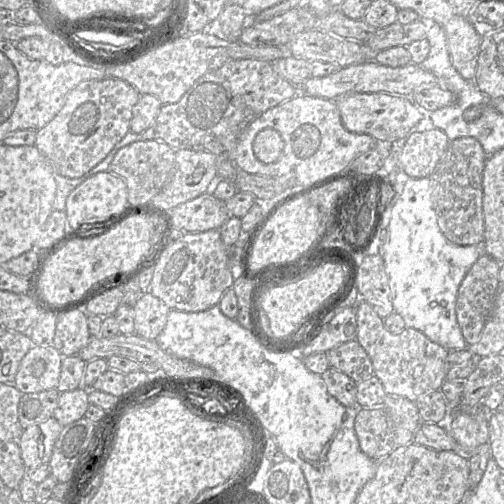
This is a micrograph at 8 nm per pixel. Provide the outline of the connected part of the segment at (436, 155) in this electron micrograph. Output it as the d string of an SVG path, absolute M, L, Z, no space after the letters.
M435 128L425 132L411 132L403 140L398 169L411 178L429 177L444 155L449 138Z

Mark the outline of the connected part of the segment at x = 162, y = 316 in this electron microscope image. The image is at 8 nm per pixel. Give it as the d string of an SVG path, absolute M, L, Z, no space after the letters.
M150 291L143 294L133 305L135 333L156 339L166 325L170 308Z

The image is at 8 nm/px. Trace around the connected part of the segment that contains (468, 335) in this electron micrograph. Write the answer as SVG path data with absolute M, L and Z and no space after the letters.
M482 254L468 270L458 289L457 320L468 347L478 342L492 312L499 266L495 259Z

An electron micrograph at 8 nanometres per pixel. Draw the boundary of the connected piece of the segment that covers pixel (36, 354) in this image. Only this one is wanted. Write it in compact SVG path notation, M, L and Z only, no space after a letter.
M33 345L19 364L14 385L23 394L55 389L63 357L53 345Z

